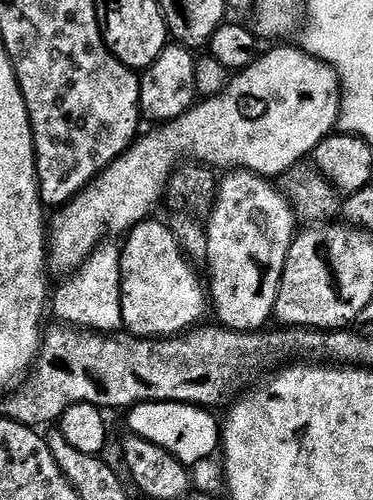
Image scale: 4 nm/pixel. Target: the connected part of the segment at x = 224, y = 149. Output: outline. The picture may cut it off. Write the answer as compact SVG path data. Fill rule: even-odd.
M292 47L262 52L246 69L230 76L224 93L198 100L183 116L176 117L164 127L154 128L157 130L146 137L138 136L124 153L101 172L100 177L86 185L73 200L60 206L54 217L52 214L47 229L48 268L54 274L72 274L102 244L104 237L101 236L108 229L125 235L139 222L146 220L152 214L149 212L156 207L157 200L166 192L167 182L182 160L181 153L190 153L194 162L204 163L217 171L247 169L261 177L280 178L293 165L304 162L316 145L334 132L339 121L339 105L335 97L333 101L333 92L338 92L338 89L339 81L333 66L326 65L304 49Z

